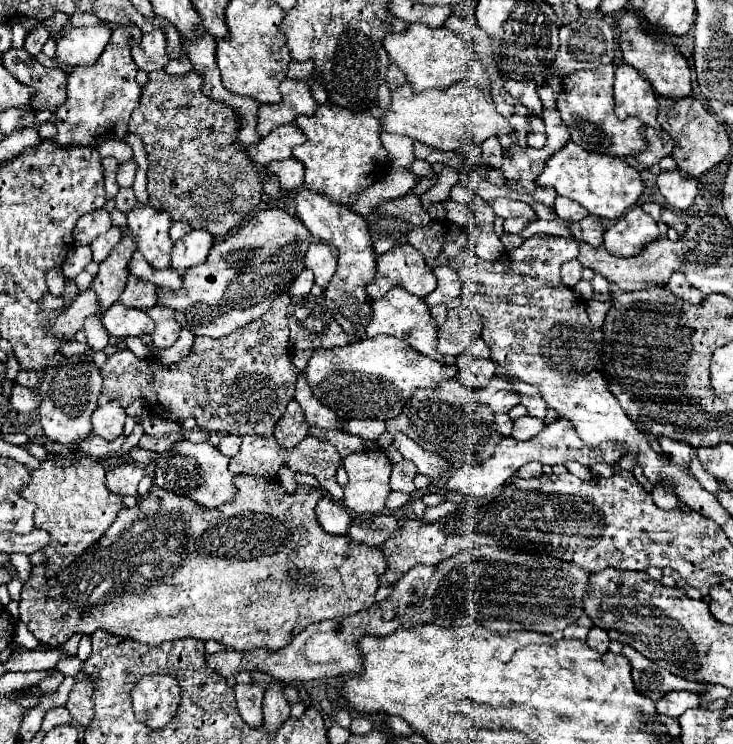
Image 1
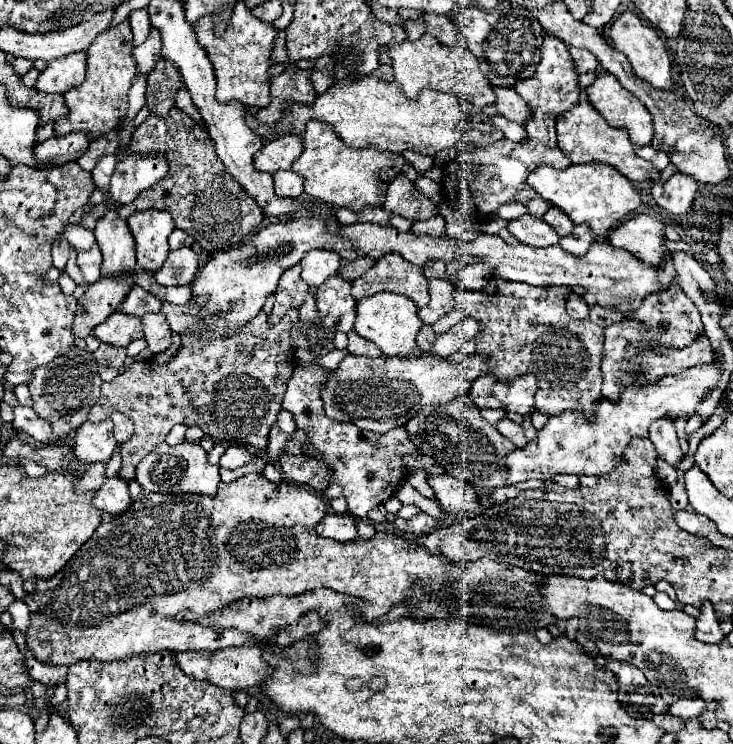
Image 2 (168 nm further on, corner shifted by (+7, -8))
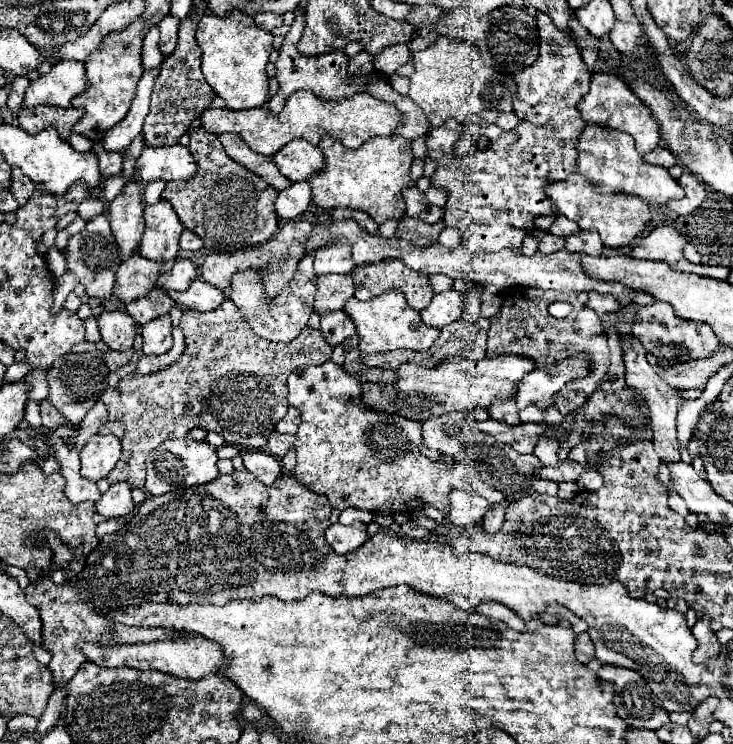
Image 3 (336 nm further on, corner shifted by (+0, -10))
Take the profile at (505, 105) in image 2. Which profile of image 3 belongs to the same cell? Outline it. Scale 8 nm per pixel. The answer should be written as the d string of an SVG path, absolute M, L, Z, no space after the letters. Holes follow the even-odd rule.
M511 110L511 112L503 112L499 118L497 118L497 124L503 128L503 130L511 130L519 124L519 118L517 114Z

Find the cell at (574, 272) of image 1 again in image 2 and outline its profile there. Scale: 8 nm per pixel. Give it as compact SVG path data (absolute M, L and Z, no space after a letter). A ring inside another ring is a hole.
M576 294L568 296L566 308L568 308L568 316L572 320L586 320L588 318L588 304L580 296L576 296Z

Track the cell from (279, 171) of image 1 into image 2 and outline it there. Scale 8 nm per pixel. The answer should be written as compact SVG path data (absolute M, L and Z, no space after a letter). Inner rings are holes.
M292 170L274 174L274 190L282 198L300 198L304 194L304 178Z

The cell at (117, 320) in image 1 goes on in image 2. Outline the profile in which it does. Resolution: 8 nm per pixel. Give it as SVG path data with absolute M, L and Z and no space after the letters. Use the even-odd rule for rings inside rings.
M114 312L102 324L94 328L94 336L100 342L112 344L112 346L128 346L132 340L142 338L144 332L142 332L142 324L138 316Z

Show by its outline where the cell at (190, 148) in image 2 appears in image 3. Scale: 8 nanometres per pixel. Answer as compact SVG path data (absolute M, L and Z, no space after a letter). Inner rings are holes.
M189 128L189 138L189 152L197 162L197 174L189 180L167 182L161 194L161 198L173 206L183 226L193 230L207 248L217 252L235 252L273 238L277 230L277 212L273 208L277 190L231 160L217 136L205 132L205 128Z

